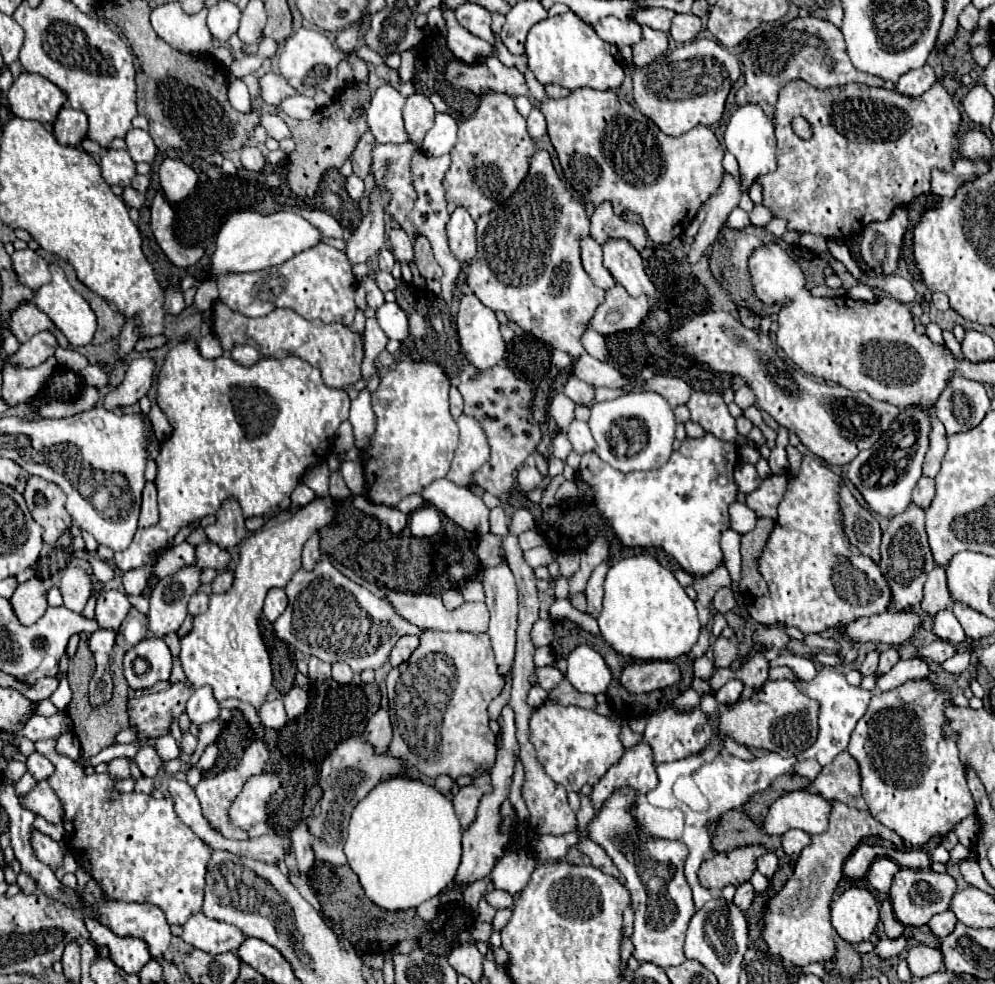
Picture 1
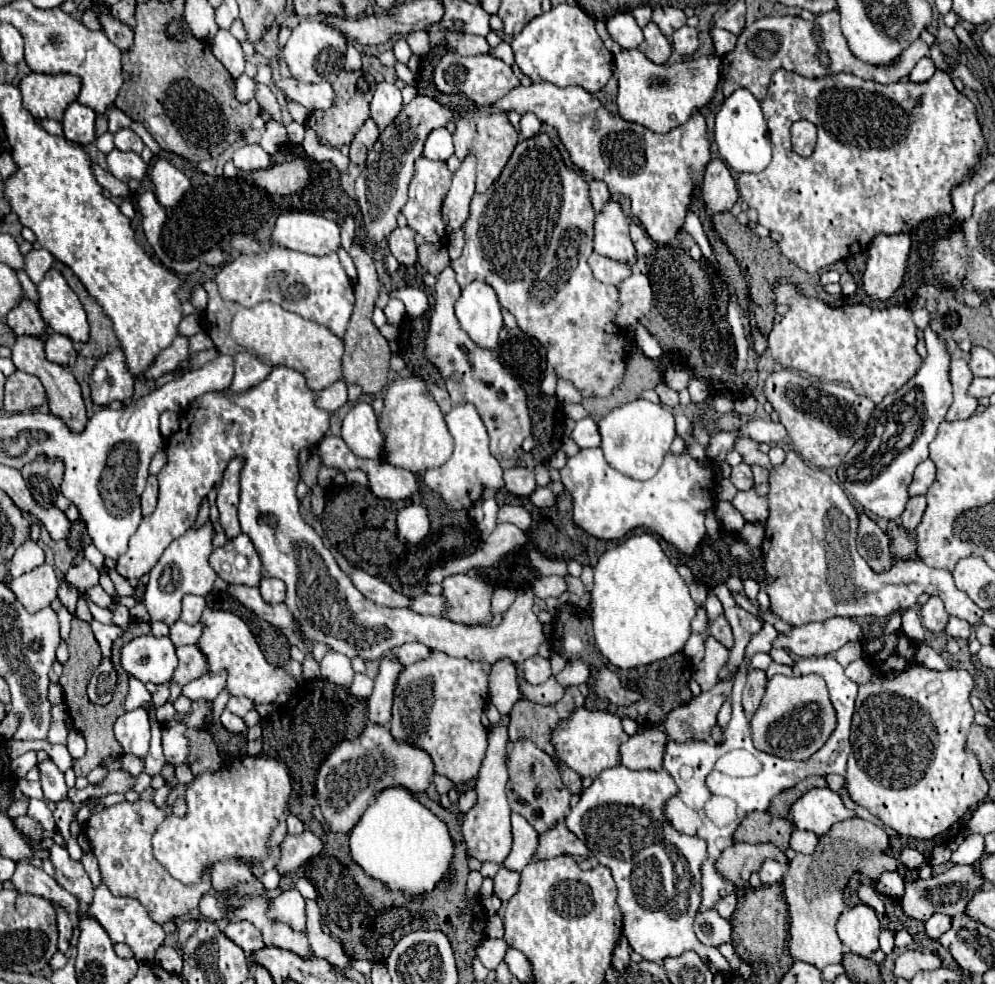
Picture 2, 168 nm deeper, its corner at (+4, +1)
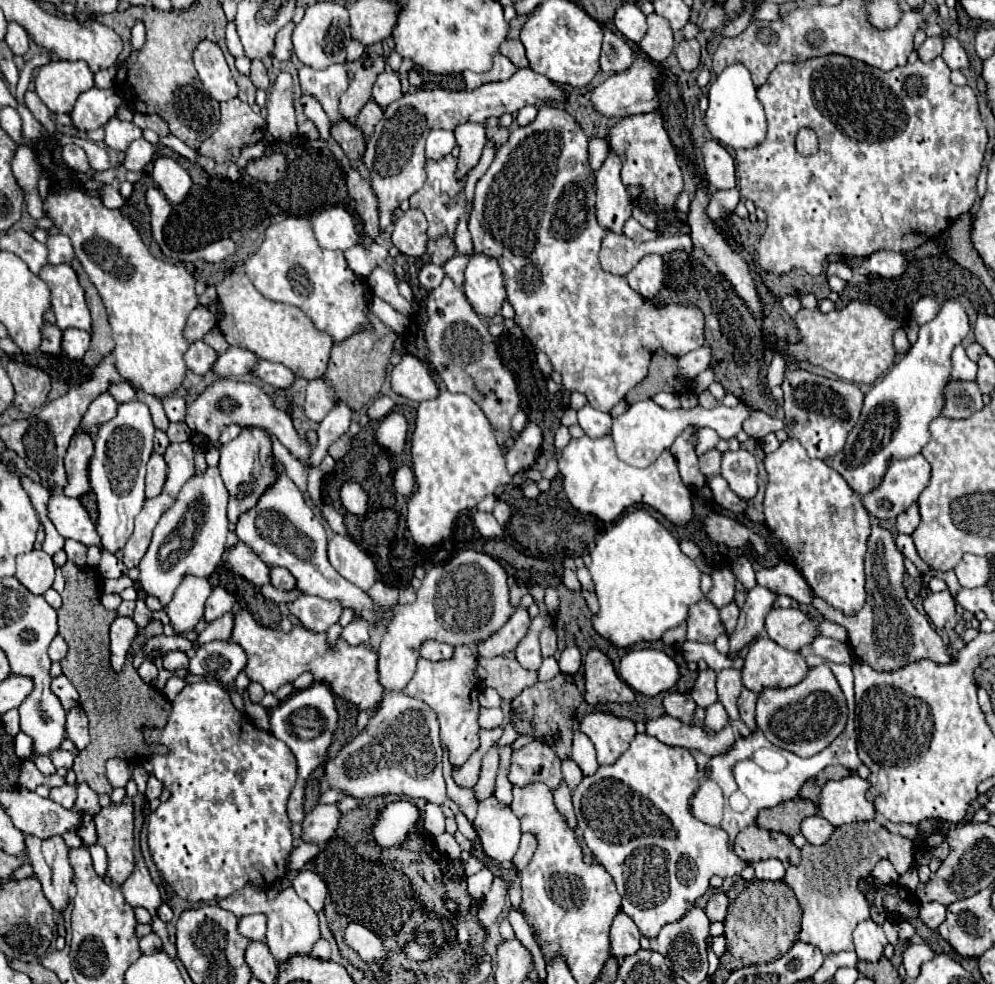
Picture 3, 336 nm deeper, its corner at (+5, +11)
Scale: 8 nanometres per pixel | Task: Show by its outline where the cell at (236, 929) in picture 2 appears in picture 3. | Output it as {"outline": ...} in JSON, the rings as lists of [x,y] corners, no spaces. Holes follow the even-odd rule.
{"outline":[[[249,914],[239,920],[239,932],[249,940],[265,940],[265,914]]]}

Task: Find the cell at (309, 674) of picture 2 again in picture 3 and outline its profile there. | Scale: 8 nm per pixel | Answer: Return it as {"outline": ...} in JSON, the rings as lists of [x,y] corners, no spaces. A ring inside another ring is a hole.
{"outline":[[[309,594],[301,596],[291,604],[291,614],[297,616],[297,620],[313,632],[325,632],[339,620],[341,612],[343,606],[339,600],[325,600]]]}

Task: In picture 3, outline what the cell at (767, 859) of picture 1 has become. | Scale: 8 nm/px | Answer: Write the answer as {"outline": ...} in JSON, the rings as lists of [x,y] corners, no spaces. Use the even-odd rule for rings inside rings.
{"outline":[[[761,860],[753,864],[757,880],[781,880],[785,876],[785,868],[779,860]]]}

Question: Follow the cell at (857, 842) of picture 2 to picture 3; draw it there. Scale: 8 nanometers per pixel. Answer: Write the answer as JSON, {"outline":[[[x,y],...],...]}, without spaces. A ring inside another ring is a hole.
{"outline":[[[871,820],[835,828],[827,844],[805,844],[801,848],[801,856],[803,862],[799,866],[789,866],[783,882],[791,886],[803,908],[799,940],[821,948],[821,952],[827,956],[843,950],[853,950],[851,934],[855,926],[871,917],[865,894],[859,890],[859,880],[869,876],[869,872],[881,858],[891,860],[895,870],[899,874],[905,874],[913,864],[913,842],[903,836],[891,834],[887,828]]]}

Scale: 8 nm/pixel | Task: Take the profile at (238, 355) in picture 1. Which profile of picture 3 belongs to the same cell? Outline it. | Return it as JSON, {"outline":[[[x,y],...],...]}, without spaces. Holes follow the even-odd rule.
{"outline":[[[259,360],[253,374],[275,388],[291,388],[295,382],[295,374],[289,368],[285,368],[279,362],[269,362],[269,360]]]}

